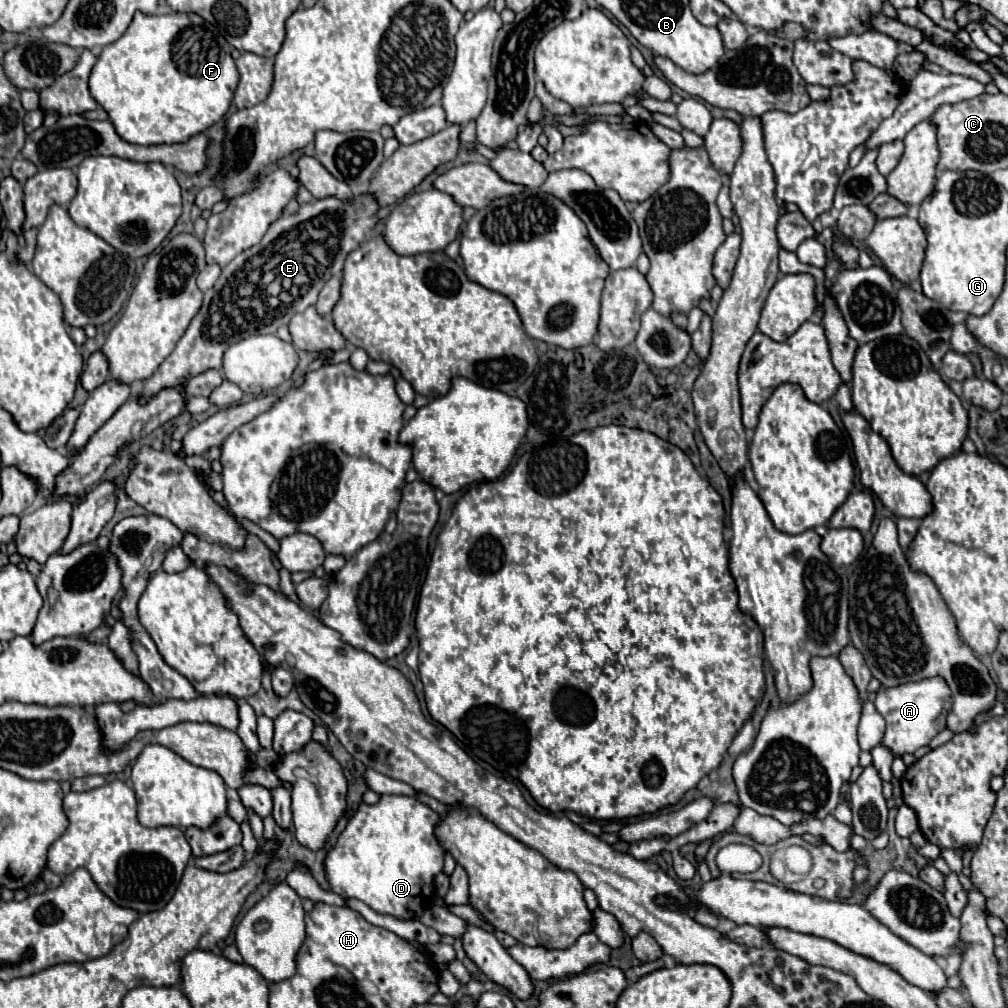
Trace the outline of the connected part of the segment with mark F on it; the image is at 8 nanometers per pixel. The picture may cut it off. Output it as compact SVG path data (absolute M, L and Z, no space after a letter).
M142 12L134 14L132 24L128 26L128 30L112 44L108 44L102 54L98 56L98 62L94 64L92 72L90 72L90 92L94 96L94 100L108 112L110 122L114 124L116 132L120 138L124 138L126 142L132 144L174 144L174 142L186 142L188 138L202 134L206 128L210 128L214 122L218 122L230 108L234 90L238 86L238 70L236 64L230 56L232 46L216 32L216 28L212 24L208 24L206 20L196 20L196 14L164 14L164 16L148 16Z

